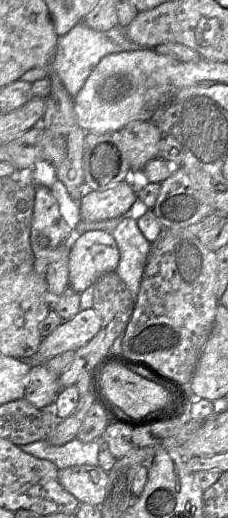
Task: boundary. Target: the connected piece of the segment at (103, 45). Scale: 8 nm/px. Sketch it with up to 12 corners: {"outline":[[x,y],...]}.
{"outline":[[81,21],[58,37],[49,67],[20,79],[59,77],[74,98],[103,57],[142,47],[125,27],[96,31]]}

